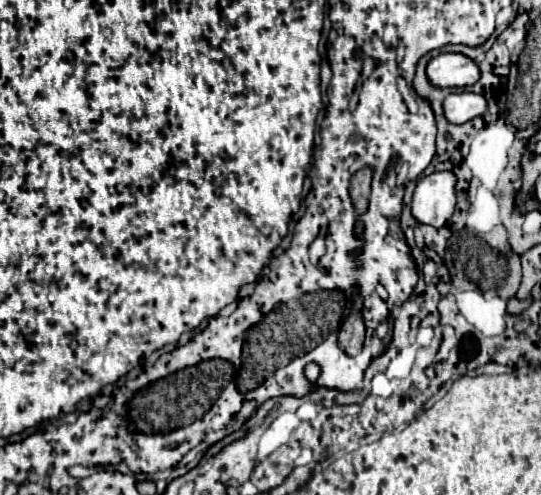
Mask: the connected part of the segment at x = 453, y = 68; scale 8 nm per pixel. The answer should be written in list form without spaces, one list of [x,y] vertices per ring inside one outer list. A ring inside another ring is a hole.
[[[443,52],[437,58],[433,58],[427,66],[427,76],[431,84],[439,88],[453,88],[453,86],[471,86],[481,78],[479,66],[463,56],[463,54],[451,54]]]

